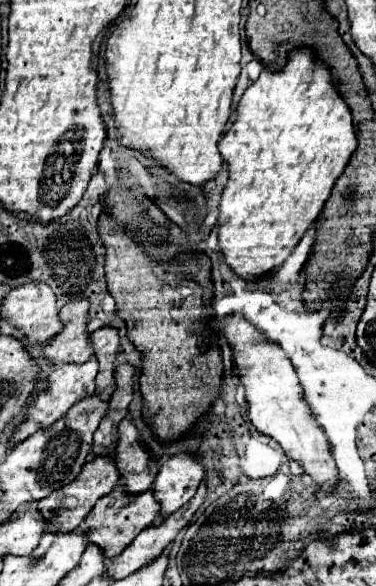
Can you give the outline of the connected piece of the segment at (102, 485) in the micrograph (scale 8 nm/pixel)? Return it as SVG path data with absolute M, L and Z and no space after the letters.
M95 456L93 460L89 460L83 466L83 472L79 472L79 476L71 484L63 486L63 488L57 488L55 492L51 492L51 496L47 496L47 498L43 498L39 502L39 510L45 514L45 518L49 518L49 512L53 514L53 526L47 528L45 532L55 532L55 530L69 532L69 530L75 530L83 522L83 518L93 510L95 502L101 496L109 494L111 488L117 486L119 478L121 478L121 474L119 474L117 464L115 464L115 460L111 456Z

